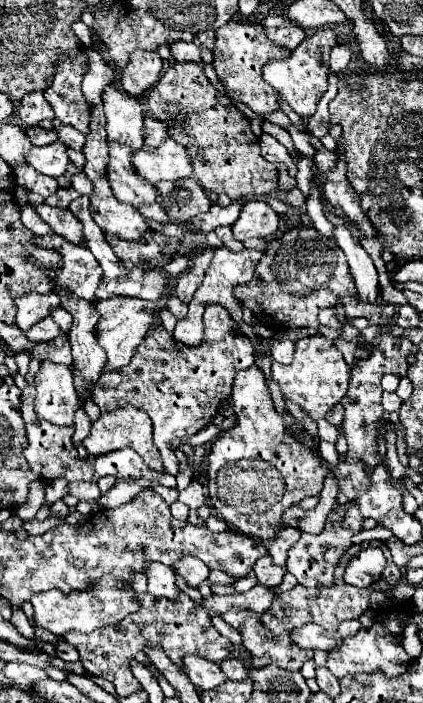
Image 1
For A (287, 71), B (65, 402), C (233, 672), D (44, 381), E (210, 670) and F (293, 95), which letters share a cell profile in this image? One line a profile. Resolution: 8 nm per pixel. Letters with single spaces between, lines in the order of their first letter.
A F
B D
C
E

